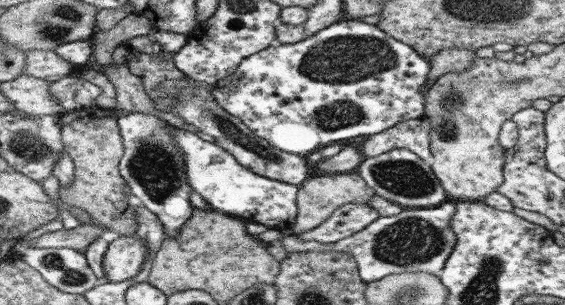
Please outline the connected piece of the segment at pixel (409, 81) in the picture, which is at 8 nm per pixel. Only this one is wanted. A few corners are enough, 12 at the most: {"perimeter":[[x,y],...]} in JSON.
{"perimeter":[[341,19],[212,84],[308,155],[425,118],[430,65]]}

